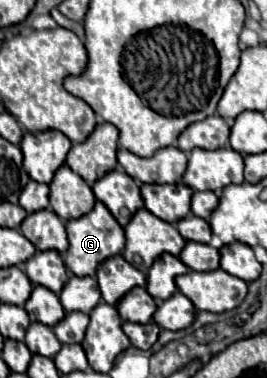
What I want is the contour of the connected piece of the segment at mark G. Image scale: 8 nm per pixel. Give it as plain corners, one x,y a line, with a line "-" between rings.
97,202
89,214
77,220
69,220
67,234
69,234
69,250
67,250
65,266
75,276
95,276
97,268
105,260
119,256
125,250
125,232
103,202

